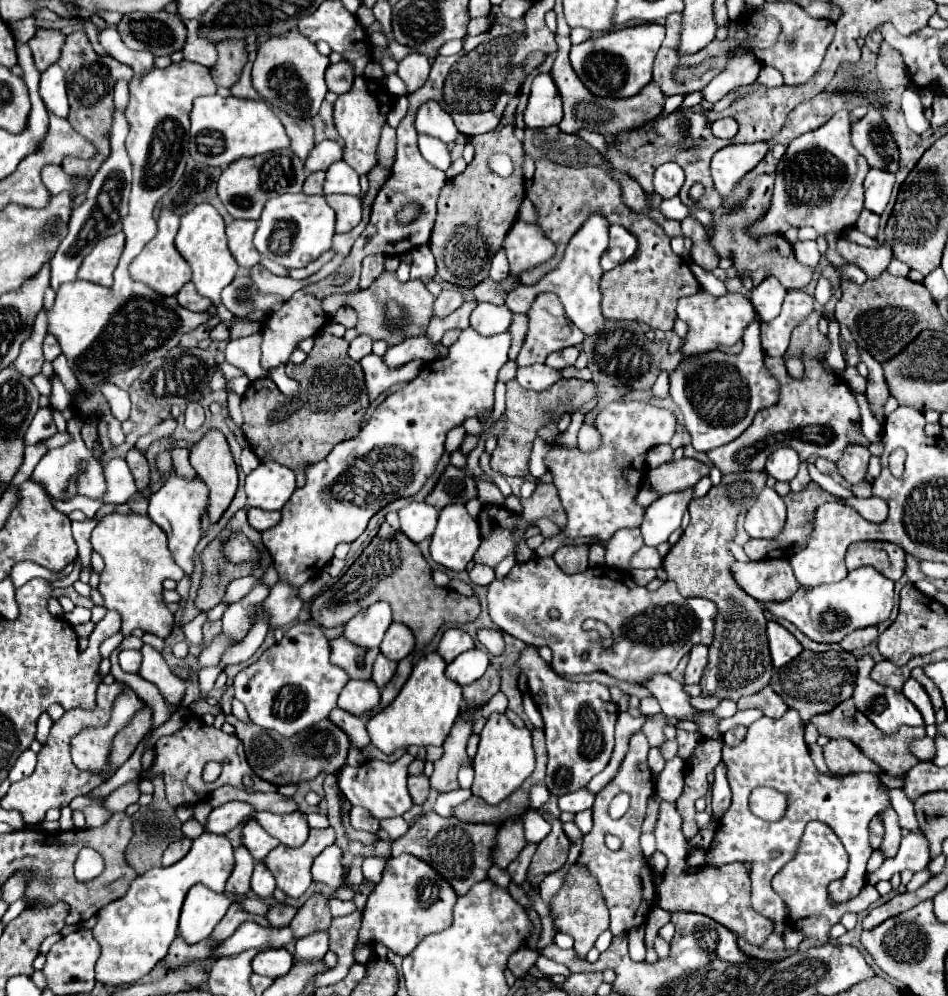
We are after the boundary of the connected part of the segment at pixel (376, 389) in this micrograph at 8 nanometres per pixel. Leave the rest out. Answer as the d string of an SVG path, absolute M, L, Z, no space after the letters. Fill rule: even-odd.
M370 353L370 355L366 355L362 359L360 365L362 365L362 371L364 371L368 399L374 401L380 393L390 389L392 385L396 385L396 383L408 383L414 377L418 377L422 361L410 361L410 363L402 365L400 369L388 369L386 363L382 361L382 357Z

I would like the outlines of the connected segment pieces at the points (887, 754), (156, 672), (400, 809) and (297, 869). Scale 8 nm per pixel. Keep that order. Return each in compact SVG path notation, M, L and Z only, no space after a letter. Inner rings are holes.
M852 699L840 703L840 705L838 705L832 713L828 713L828 715L816 715L816 717L812 717L812 723L816 725L816 729L818 729L820 735L826 735L826 737L830 737L830 739L834 739L834 737L846 737L846 739L850 739L854 745L862 747L862 751L864 751L876 765L880 765L884 773L892 773L892 775L906 775L906 773L918 763L918 759L910 755L908 747L910 747L910 743L912 743L914 739L920 739L920 737L926 735L924 727L900 727L900 731L898 731L896 735L882 735L882 731L878 731L878 727L876 727L874 723L870 723L870 721L866 719L866 715L862 715L862 713L854 707Z
M150 645L142 647L142 665L138 669L138 675L142 679L154 683L168 705L174 705L174 707L180 705L180 701L186 693L186 683L170 671L170 667L162 659L162 655Z
M410 753L402 755L394 763L384 763L384 761L364 761L358 767L342 767L342 773L338 777L338 785L346 799L352 805L360 805L368 809L376 819L386 819L386 817L398 817L404 815L414 803L408 795L406 789L406 779L408 779L408 765L414 761Z
M332 827L310 829L310 837L302 847L290 849L286 845L278 845L266 855L264 863L272 871L276 885L288 897L300 897L312 883L310 867L312 867L314 857L333 844L335 839L336 834Z

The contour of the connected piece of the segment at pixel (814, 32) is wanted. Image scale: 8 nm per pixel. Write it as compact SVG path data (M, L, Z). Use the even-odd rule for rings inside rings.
M774 1L774 3L764 3L760 7L756 7L756 13L760 15L772 15L774 19L780 21L780 27L782 27L782 33L780 33L780 39L768 47L768 49L752 49L756 59L762 63L762 65L770 65L774 69L778 69L784 77L784 83L786 85L800 85L800 83L806 83L806 79L810 79L822 59L824 59L824 53L834 37L834 23L832 21L816 21L812 17L806 15L806 11L794 3L784 3L784 1ZM794 37L794 47L788 45L788 39Z

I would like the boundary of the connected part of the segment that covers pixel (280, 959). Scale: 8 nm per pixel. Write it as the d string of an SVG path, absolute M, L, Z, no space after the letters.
M284 947L260 951L252 961L254 973L266 975L270 979L278 979L278 977L286 975L290 971L290 967L292 967L292 955Z

